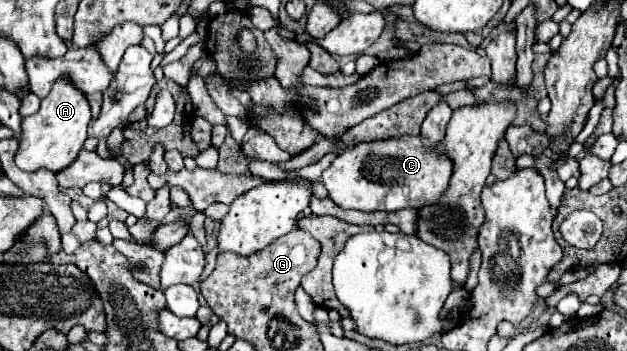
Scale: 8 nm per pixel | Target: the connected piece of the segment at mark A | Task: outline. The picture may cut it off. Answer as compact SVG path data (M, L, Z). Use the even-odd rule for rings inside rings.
M60 77L52 85L48 97L42 99L40 109L34 115L22 119L22 141L16 155L16 165L24 171L36 171L40 167L46 167L56 173L58 169L64 169L82 149L88 137L90 119L92 111L86 95L68 77Z

